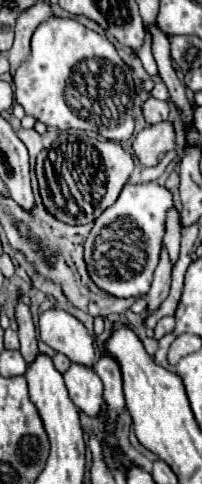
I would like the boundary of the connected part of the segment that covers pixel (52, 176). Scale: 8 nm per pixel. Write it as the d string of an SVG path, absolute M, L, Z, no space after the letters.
M66 130L58 132L50 148L44 148L36 158L36 178L40 184L40 196L48 214L56 220L78 226L92 224L96 214L100 216L110 208L134 170L134 160L118 142L90 138L86 132Z

